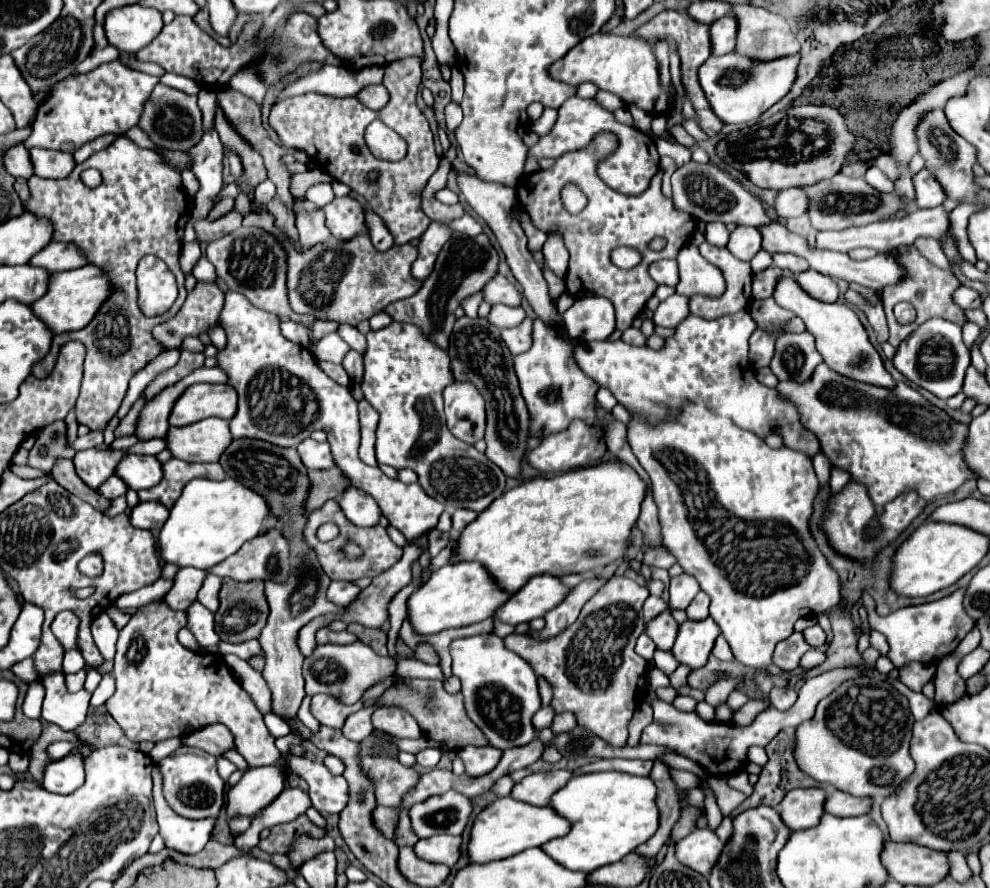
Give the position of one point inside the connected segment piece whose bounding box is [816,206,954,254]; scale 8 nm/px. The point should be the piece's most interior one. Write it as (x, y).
(884, 237)

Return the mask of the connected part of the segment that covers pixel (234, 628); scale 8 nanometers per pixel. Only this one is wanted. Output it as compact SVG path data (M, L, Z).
M230 578L222 580L220 590L220 608L216 612L216 634L222 640L250 640L258 638L262 626L266 626L268 602L264 596L262 582L232 582Z

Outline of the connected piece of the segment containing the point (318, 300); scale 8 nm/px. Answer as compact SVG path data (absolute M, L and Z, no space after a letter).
M332 236L326 242L320 242L318 246L310 246L310 248L302 248L302 250L296 250L294 244L292 244L292 250L288 250L288 298L290 298L290 306L292 306L294 312L300 312L300 314L310 312L310 314L316 314L316 318L320 318L320 320L328 318L328 320L336 320L336 322L342 322L342 324L360 324L362 320L370 320L374 314L384 310L388 304L404 300L404 298L410 298L412 294L418 292L420 282L416 278L412 278L412 274L410 274L410 266L412 266L412 262L416 258L418 258L418 248L416 246L410 246L410 244L396 246L394 244L388 252L378 252L378 250L374 250L374 246L372 246L368 236L366 238L352 238L350 242L338 242L338 238Z

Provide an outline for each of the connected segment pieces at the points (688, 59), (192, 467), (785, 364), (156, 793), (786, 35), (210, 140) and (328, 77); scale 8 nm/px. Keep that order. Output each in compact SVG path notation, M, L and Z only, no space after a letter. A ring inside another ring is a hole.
M664 10L656 18L652 18L648 24L638 28L636 36L642 36L646 40L656 40L656 38L672 38L678 44L678 54L682 60L682 84L686 88L688 100L692 102L696 114L698 114L698 124L708 136L716 136L724 122L716 118L716 114L710 110L710 104L706 102L706 96L702 94L700 82L698 82L698 68L706 62L706 58L712 54L712 42L710 42L710 24L702 24L694 18L688 16L688 12L678 12L678 10Z
M172 458L164 464L164 478L158 486L150 490L140 490L140 500L158 500L166 508L170 508L178 496L182 494L182 488L186 482L194 478L210 478L210 480L224 480L226 474L220 464L190 464L184 460Z
M810 332L782 334L774 346L770 370L778 380L808 382L810 374L820 362L822 356L814 348L814 336Z
M156 762L152 770L152 782L154 782L152 798L154 798L154 806L158 814L160 834L166 840L166 846L184 854L200 852L212 836L216 818L190 820L190 818L182 818L180 814L174 814L174 810L170 810L170 806L162 798L162 774Z
M736 4L732 8L732 14L738 18L738 44L736 52L746 54L754 60L774 60L780 56L796 54L800 50L800 42L792 34L788 22L774 12L768 12L758 6L748 6L748 4Z
M216 130L204 132L202 140L188 150L192 154L192 172L200 182L200 190L194 196L196 208L192 212L194 218L206 218L216 196L220 194L222 182L222 160L224 160L224 146L218 138Z
M322 66L318 72L312 72L308 76L304 76L302 80L290 84L280 100L288 98L288 96L296 96L296 94L304 94L304 92L318 92L318 94L326 94L326 96L340 96L340 98L356 98L360 90L364 90L366 86L372 84L382 84L382 76L384 70L374 66L374 68L364 68L360 72L350 72L344 70L344 66Z

